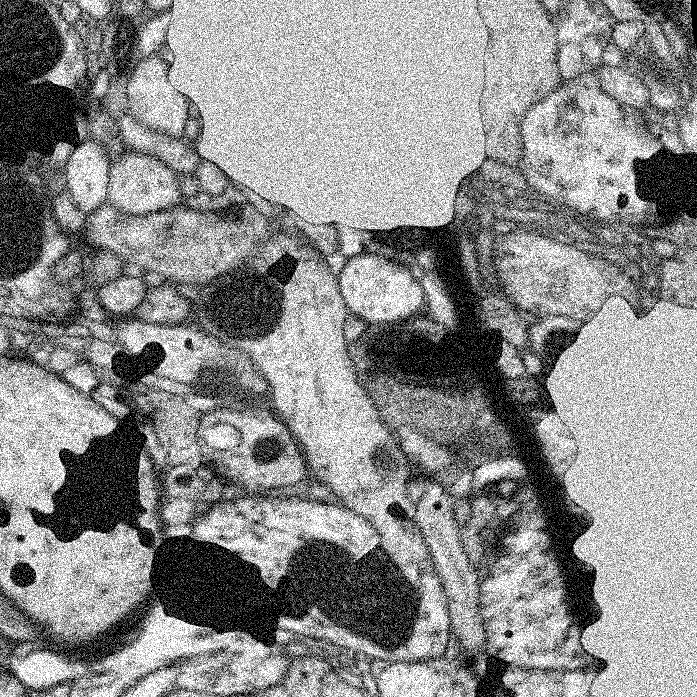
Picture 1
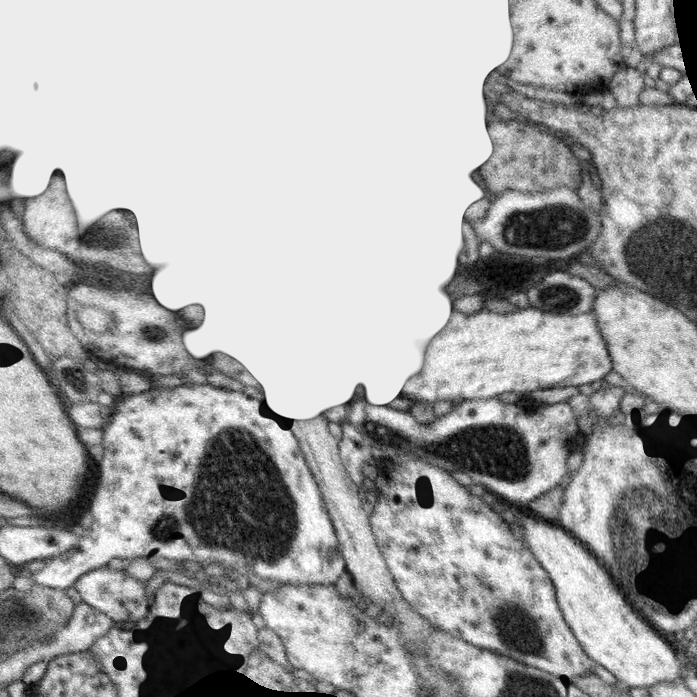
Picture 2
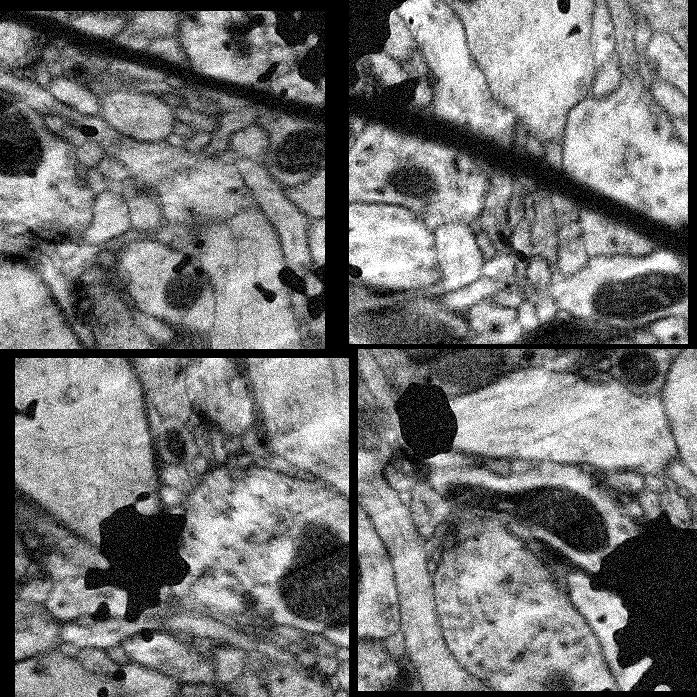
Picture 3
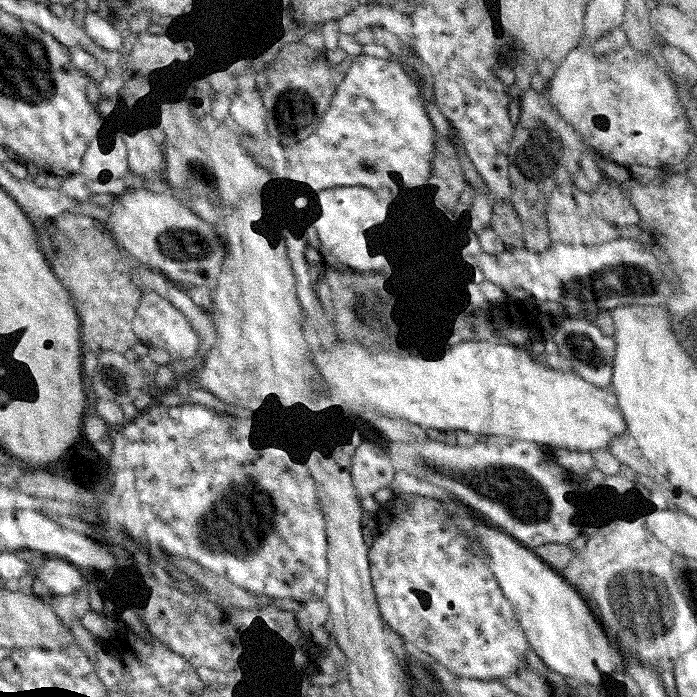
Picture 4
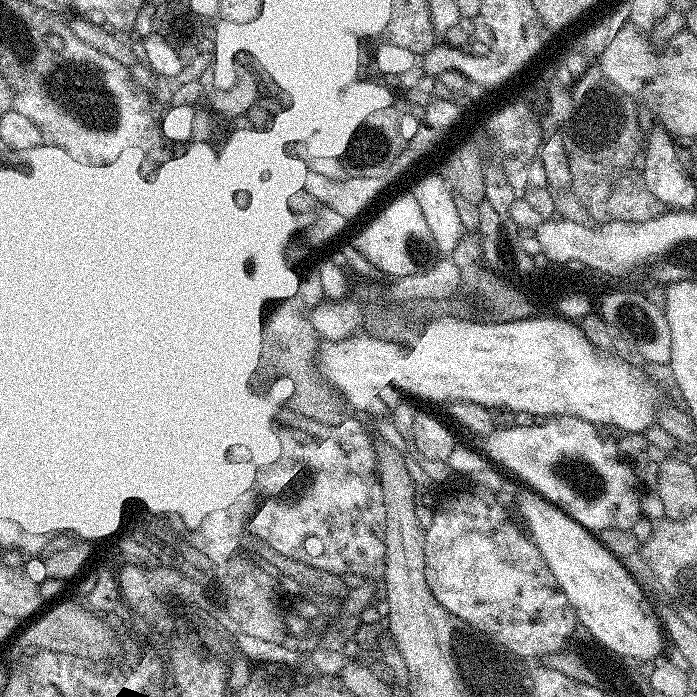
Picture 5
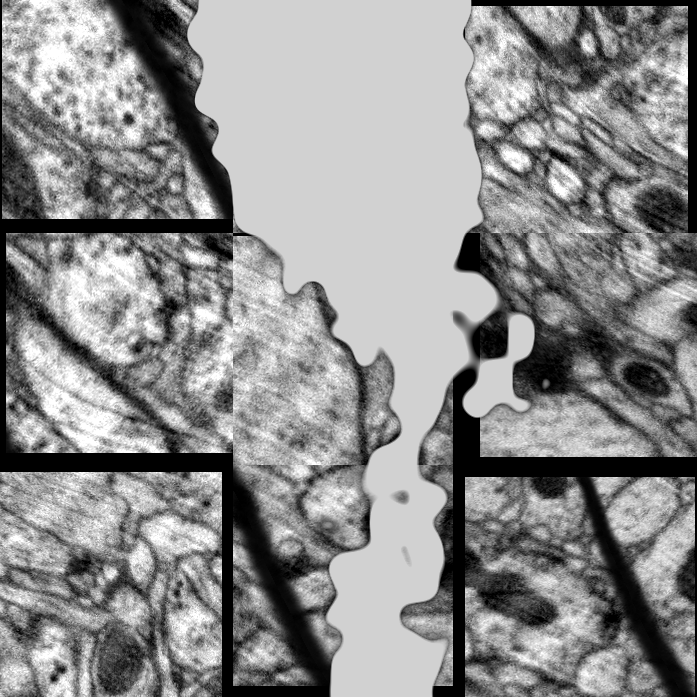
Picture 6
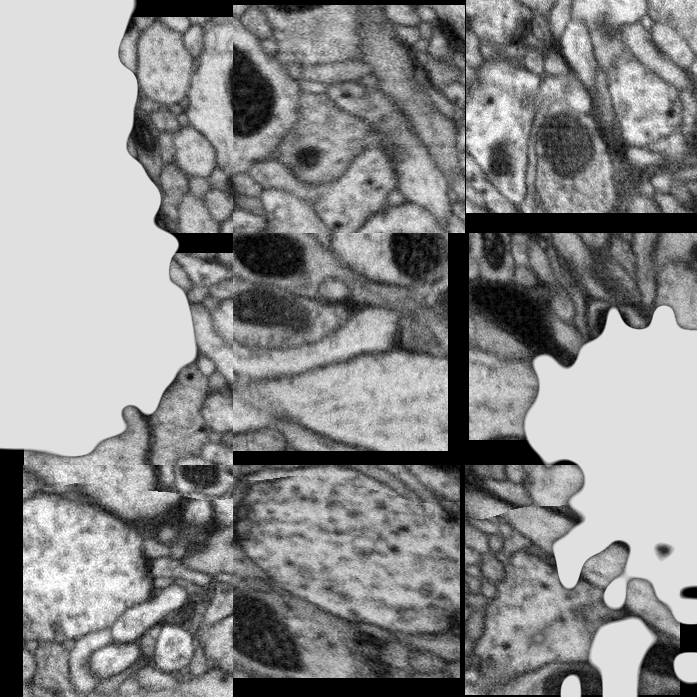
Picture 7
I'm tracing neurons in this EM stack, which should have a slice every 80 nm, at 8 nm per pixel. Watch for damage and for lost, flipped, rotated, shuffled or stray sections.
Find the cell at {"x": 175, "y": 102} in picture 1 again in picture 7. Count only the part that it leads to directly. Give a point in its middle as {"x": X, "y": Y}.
{"x": 164, "y": 69}

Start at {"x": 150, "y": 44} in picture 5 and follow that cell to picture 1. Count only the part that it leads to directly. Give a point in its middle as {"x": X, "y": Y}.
{"x": 86, "y": 171}

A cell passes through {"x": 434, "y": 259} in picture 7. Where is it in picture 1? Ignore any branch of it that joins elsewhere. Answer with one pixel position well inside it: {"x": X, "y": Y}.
{"x": 377, "y": 291}

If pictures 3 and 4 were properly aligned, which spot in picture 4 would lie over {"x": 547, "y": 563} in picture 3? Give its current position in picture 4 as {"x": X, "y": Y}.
{"x": 485, "y": 535}

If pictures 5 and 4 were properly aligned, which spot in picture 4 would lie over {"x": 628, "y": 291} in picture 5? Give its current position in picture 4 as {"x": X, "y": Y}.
{"x": 571, "y": 314}

